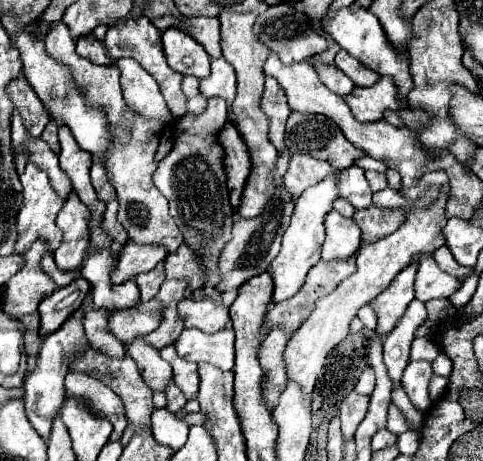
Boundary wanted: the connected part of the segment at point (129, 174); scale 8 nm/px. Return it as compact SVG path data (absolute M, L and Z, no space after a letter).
M62 21L50 25L50 31L46 35L46 51L54 59L70 65L74 77L78 77L78 81L86 85L86 97L90 97L90 105L102 105L110 117L110 131L114 141L110 143L110 165L106 165L106 171L110 173L110 183L118 193L118 201L120 201L118 221L122 221L124 229L128 231L128 237L134 243L142 243L142 245L144 243L166 245L166 249L174 253L182 243L182 233L168 213L166 197L156 189L152 181L152 175L158 167L154 155L160 143L160 133L164 129L164 123L160 119L146 119L140 113L132 111L122 97L120 72L116 64L109 67L99 66L90 63L86 57L80 57L76 53L74 39L70 37L70 31Z

